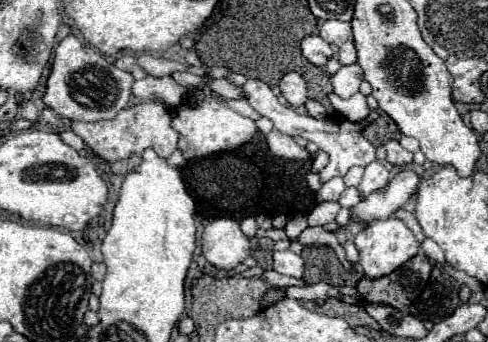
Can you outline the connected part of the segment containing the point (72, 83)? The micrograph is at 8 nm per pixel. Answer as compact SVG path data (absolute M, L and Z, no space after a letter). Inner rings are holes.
M68 35L58 43L54 51L42 101L60 117L66 117L70 121L114 119L128 105L132 83L134 77L128 71L118 69L94 47L84 45L76 35Z

